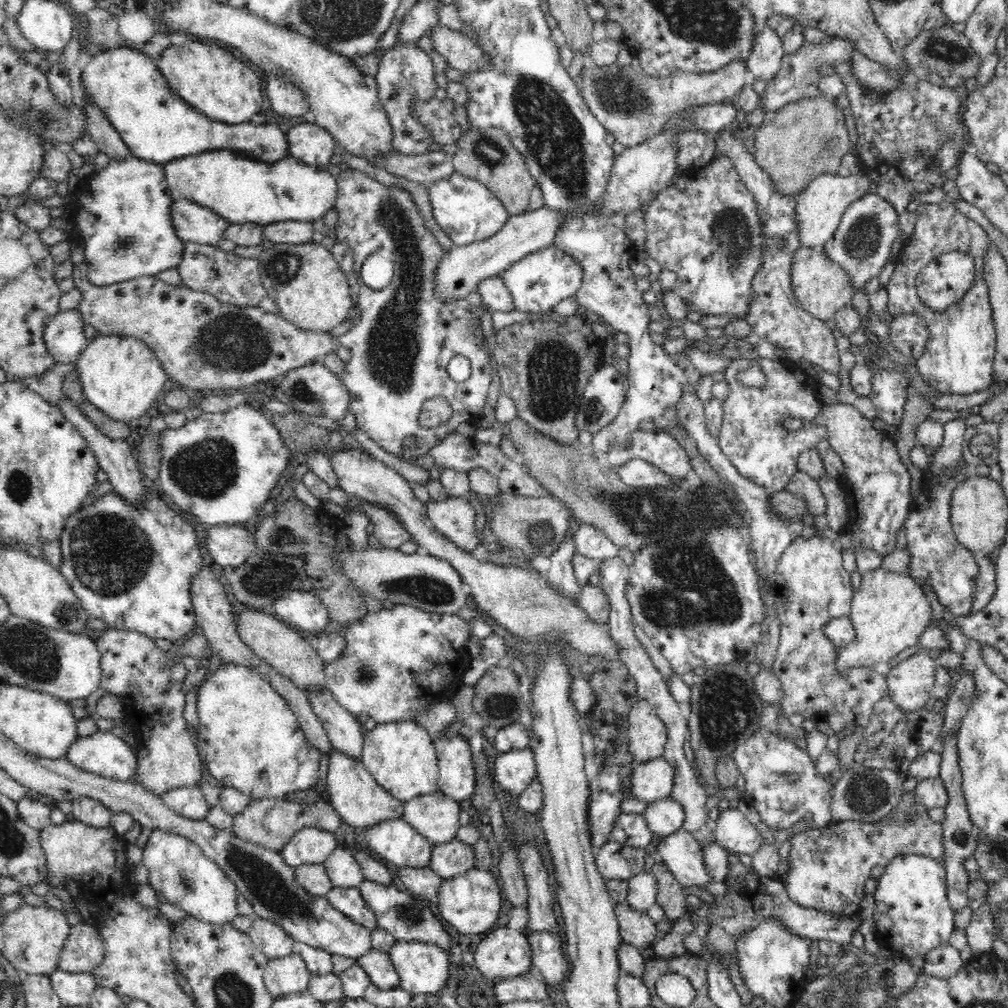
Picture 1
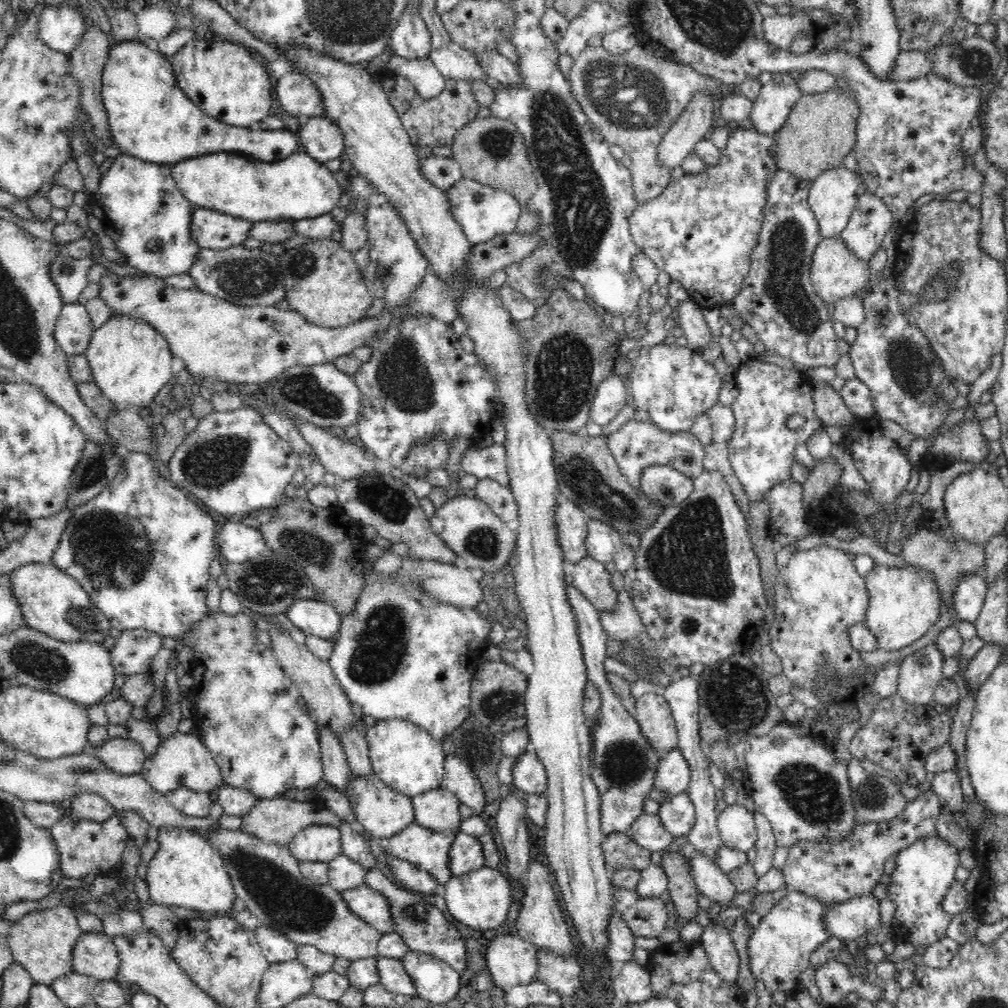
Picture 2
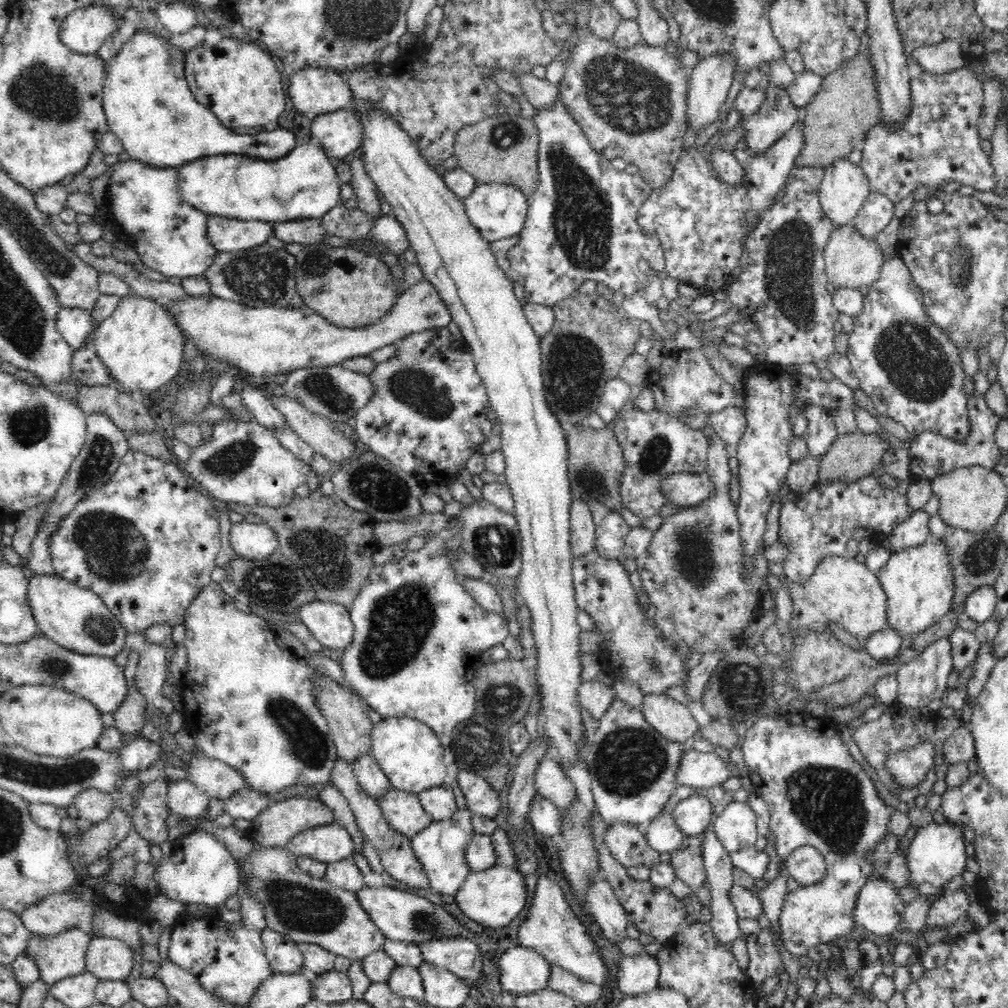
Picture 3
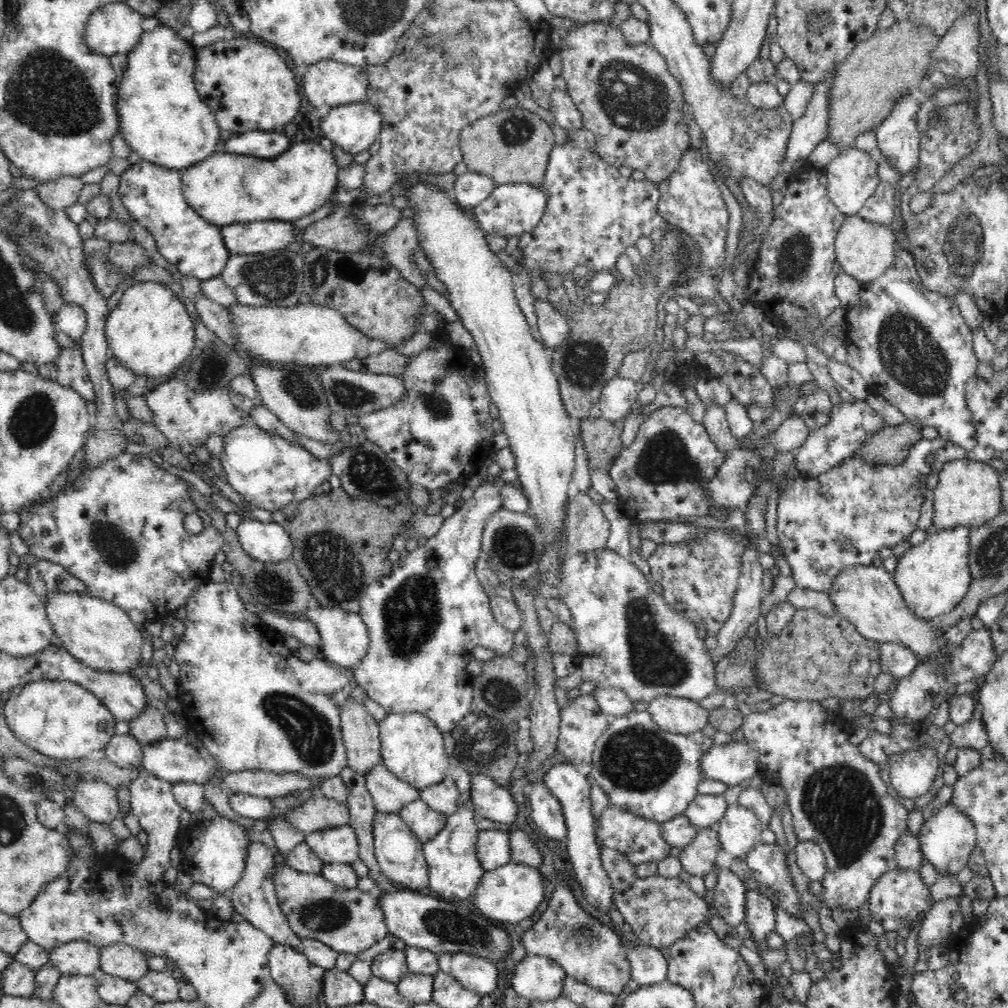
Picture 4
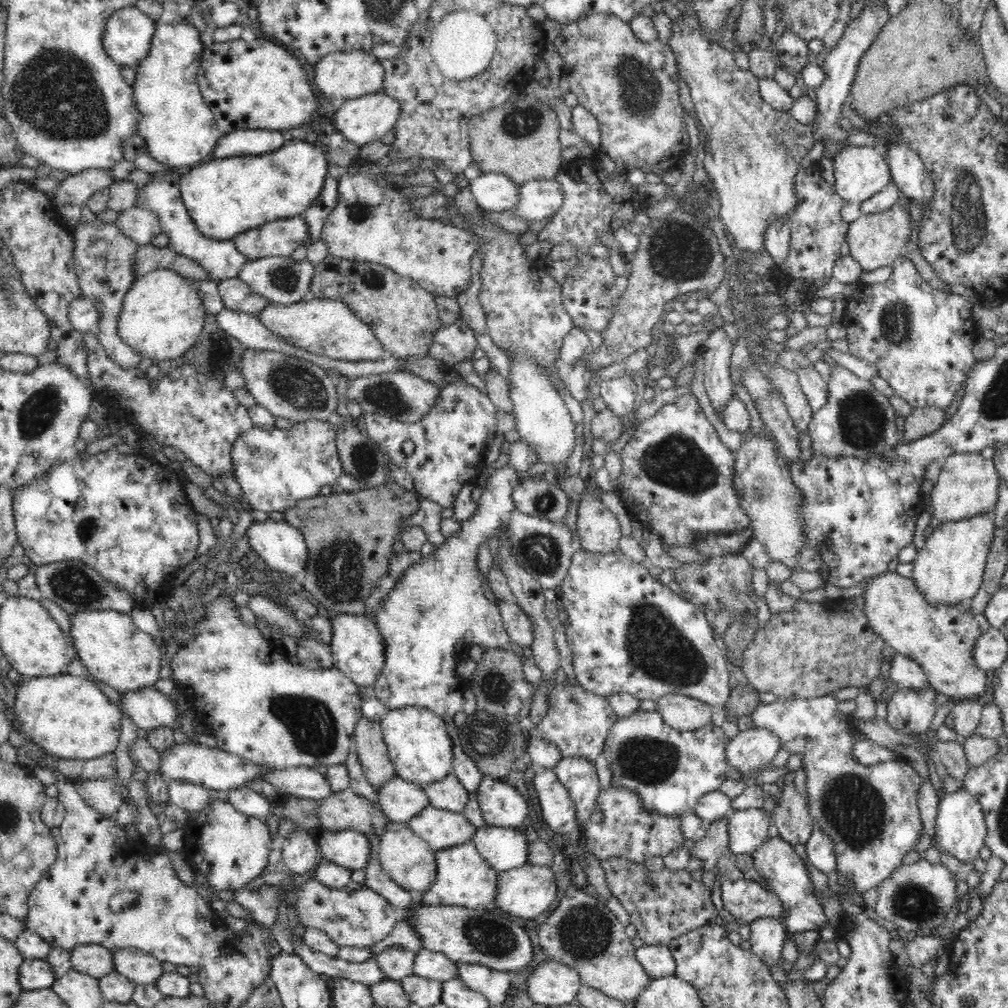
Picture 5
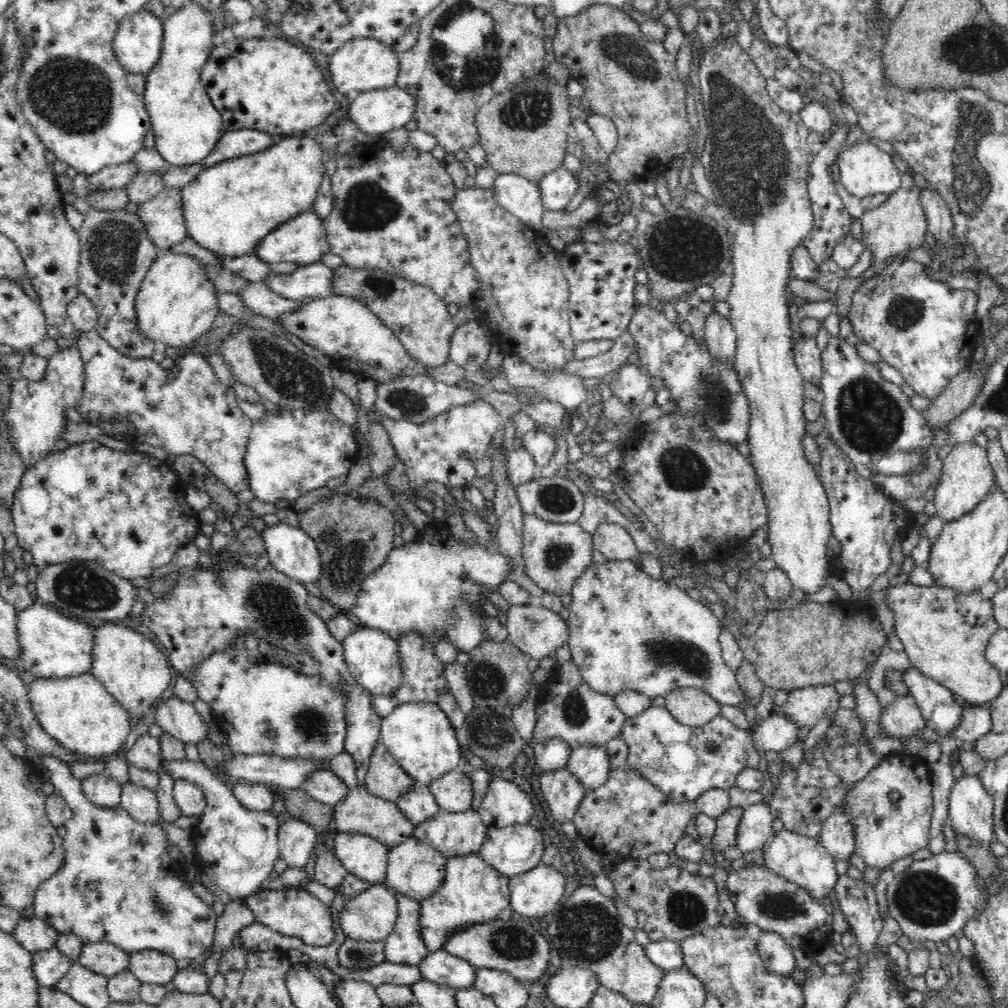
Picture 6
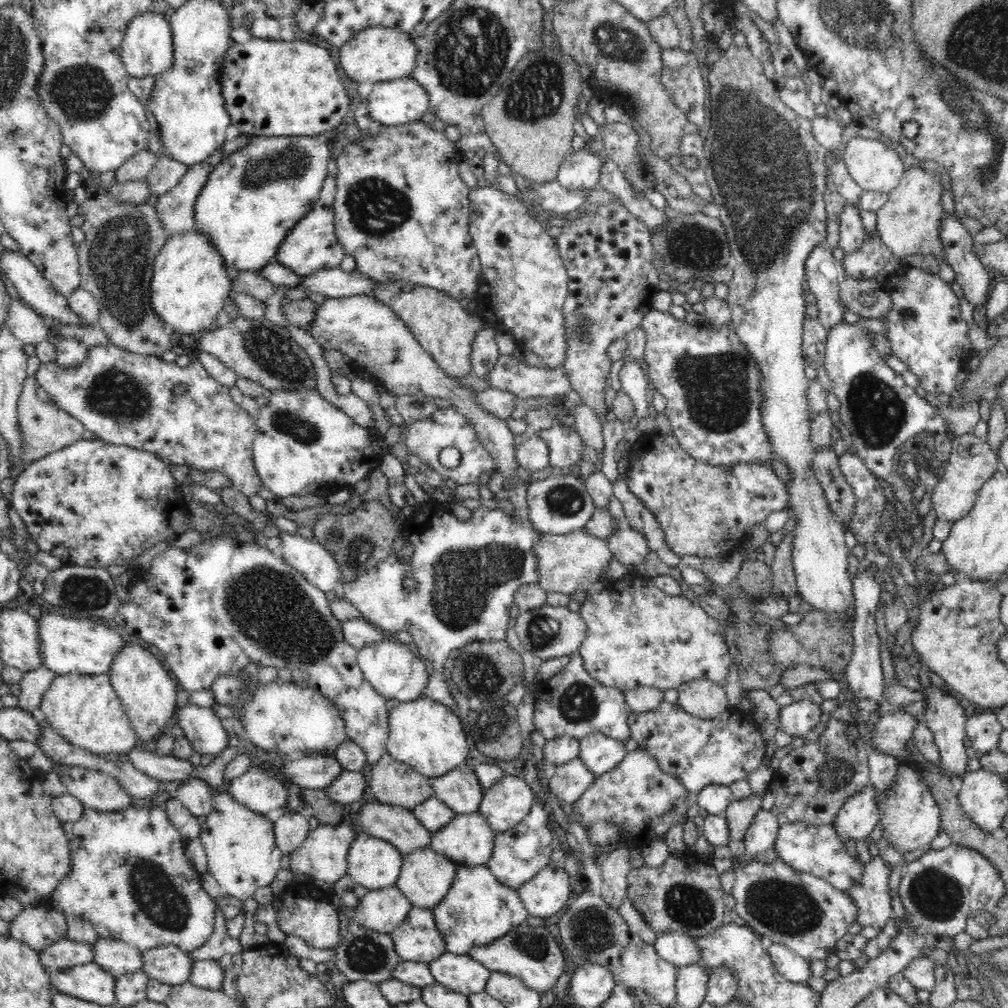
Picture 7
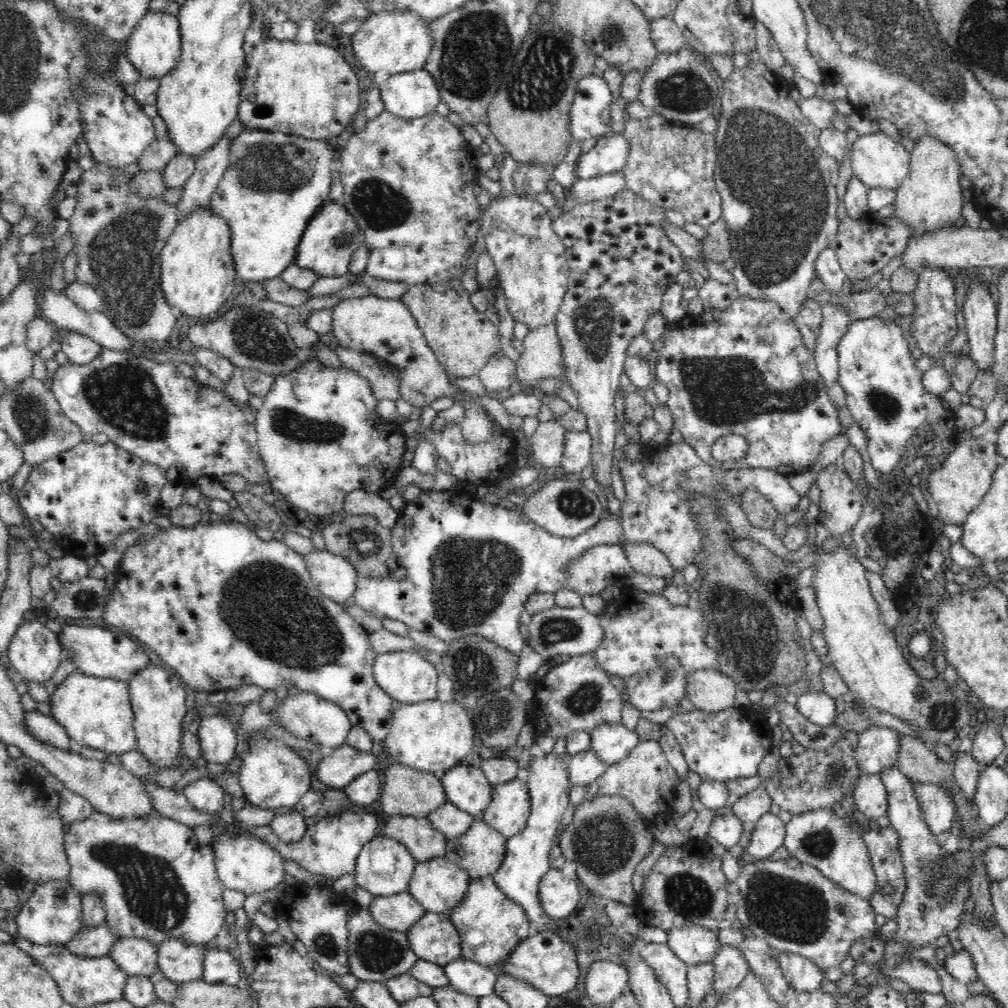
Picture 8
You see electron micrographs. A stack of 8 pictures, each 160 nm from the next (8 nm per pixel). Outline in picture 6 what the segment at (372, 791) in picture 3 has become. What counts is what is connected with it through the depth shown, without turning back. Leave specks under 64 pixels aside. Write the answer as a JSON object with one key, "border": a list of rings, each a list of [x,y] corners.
{"border":[[[421,783],[414,784],[395,803],[402,811],[402,815],[414,826],[432,818],[432,816],[436,816],[442,810],[436,803],[436,798],[429,792],[429,786]]]}

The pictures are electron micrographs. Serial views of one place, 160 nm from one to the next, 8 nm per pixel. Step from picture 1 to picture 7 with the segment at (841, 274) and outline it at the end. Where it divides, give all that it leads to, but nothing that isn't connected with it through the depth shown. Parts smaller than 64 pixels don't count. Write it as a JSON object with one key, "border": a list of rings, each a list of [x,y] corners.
{"border":[[[915,166],[908,168],[898,186],[889,192],[886,204],[876,211],[876,228],[882,242],[893,252],[894,256],[903,258],[918,253],[935,256],[940,266],[939,276],[950,284],[955,281],[955,271],[944,260],[939,240],[941,220],[946,214],[940,200],[940,195],[944,190],[940,183],[941,178],[934,171]]]}

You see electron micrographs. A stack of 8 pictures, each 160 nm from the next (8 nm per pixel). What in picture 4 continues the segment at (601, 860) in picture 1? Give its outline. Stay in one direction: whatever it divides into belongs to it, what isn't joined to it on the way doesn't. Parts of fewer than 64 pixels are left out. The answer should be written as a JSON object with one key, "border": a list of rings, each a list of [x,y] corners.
{"border":[[[608,806],[602,817],[596,821],[596,838],[600,848],[608,847],[620,851],[632,864],[662,862],[670,854],[671,846],[661,837],[660,824],[642,818],[625,808]]]}

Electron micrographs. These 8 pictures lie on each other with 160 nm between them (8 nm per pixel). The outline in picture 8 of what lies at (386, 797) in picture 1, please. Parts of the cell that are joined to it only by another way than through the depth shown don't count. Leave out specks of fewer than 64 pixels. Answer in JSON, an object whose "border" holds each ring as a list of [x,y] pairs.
{"border":[[[477,817],[466,834],[447,839],[444,856],[460,868],[463,868],[471,878],[482,878],[486,875],[493,876],[500,868],[502,860],[505,859],[507,839],[486,824],[482,817]]]}

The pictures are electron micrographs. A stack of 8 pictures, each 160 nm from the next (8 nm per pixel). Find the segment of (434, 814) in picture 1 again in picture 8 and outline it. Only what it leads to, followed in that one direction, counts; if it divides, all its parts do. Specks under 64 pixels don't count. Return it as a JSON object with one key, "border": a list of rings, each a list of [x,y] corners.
{"border":[[[457,765],[445,771],[442,787],[448,802],[472,817],[481,817],[492,800],[494,788],[479,767]]]}

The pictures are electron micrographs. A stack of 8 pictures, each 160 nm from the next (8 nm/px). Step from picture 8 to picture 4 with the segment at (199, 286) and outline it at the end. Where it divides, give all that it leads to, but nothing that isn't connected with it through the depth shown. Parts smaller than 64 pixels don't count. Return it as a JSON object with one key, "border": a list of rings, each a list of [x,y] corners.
{"border":[[[158,282],[134,283],[122,296],[106,320],[106,341],[110,355],[137,376],[171,378],[195,346],[194,320],[184,304],[166,286]]]}

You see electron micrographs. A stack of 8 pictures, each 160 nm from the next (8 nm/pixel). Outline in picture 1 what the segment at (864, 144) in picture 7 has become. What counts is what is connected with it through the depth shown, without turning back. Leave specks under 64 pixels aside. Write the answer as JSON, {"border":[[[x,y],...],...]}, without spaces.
{"border":[[[858,172],[850,176],[837,174],[822,174],[797,195],[795,202],[795,223],[798,225],[798,236],[801,246],[814,248],[823,244],[834,236],[840,224],[842,215],[855,200],[866,194],[876,193],[876,183],[866,176],[866,173]]]}

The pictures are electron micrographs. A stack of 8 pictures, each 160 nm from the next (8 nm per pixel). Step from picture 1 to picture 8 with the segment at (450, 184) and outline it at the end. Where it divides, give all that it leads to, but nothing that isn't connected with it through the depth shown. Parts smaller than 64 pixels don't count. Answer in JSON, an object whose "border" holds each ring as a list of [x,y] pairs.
{"border":[[[623,133],[608,134],[579,156],[575,162],[575,175],[588,179],[620,171],[626,164],[628,153],[629,144]]]}

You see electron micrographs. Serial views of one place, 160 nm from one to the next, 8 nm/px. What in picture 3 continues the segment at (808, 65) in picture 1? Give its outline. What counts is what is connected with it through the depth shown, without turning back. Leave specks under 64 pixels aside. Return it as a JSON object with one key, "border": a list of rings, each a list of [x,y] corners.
{"border":[[[769,86],[764,91],[766,98],[758,112],[742,118],[745,130],[742,138],[754,155],[769,149],[779,136],[799,122],[799,108],[792,103],[786,89]]]}

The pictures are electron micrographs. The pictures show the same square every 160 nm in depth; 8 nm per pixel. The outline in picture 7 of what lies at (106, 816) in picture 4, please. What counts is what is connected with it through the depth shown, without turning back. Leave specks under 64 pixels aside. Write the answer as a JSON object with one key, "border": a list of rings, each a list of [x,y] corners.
{"border":[[[55,763],[56,773],[52,776],[59,778],[66,787],[66,792],[82,802],[85,808],[93,808],[100,812],[118,812],[134,804],[120,783],[104,772],[86,768],[72,768],[68,765]]]}

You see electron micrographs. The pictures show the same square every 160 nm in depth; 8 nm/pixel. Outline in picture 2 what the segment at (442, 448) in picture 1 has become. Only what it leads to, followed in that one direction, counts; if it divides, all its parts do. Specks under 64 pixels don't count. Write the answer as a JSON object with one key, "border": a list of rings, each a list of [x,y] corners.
{"border":[[[493,443],[480,449],[469,446],[460,458],[461,470],[476,478],[489,478],[510,489],[504,445]]]}

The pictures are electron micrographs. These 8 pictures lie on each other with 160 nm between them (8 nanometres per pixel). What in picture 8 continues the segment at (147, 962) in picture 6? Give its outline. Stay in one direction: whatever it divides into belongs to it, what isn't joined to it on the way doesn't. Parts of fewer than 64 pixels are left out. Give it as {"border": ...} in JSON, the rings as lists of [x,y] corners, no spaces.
{"border":[[[168,939],[157,945],[157,968],[178,984],[202,978],[205,953],[198,945]]]}

